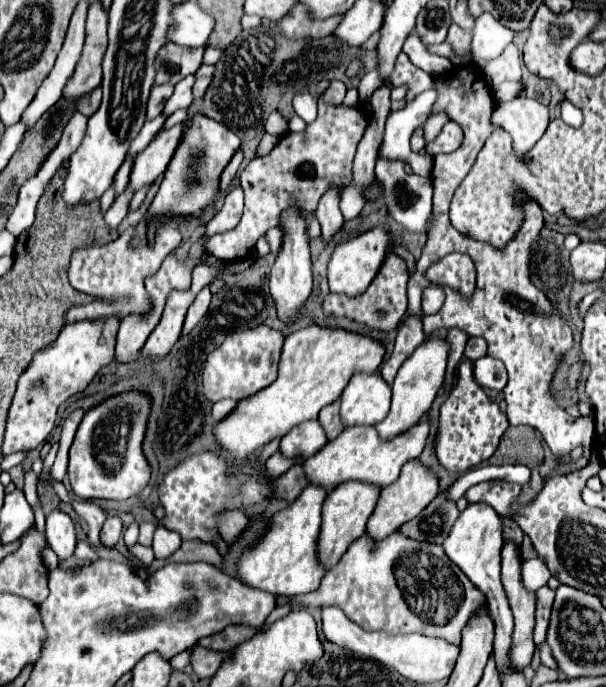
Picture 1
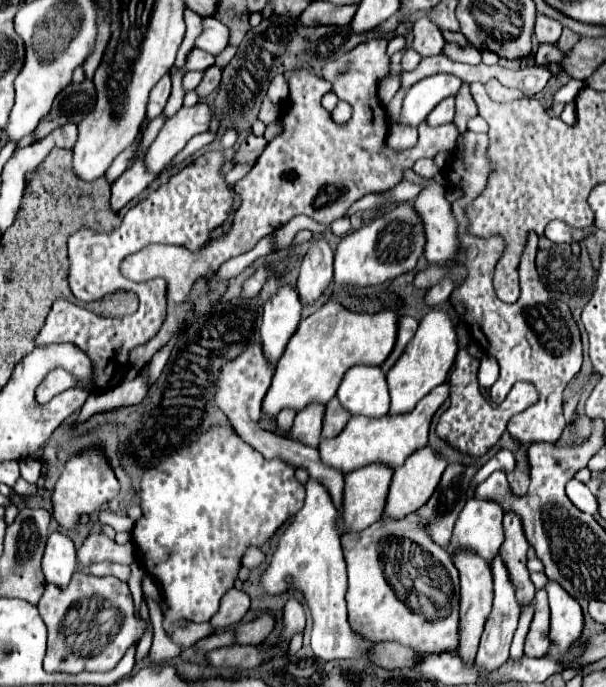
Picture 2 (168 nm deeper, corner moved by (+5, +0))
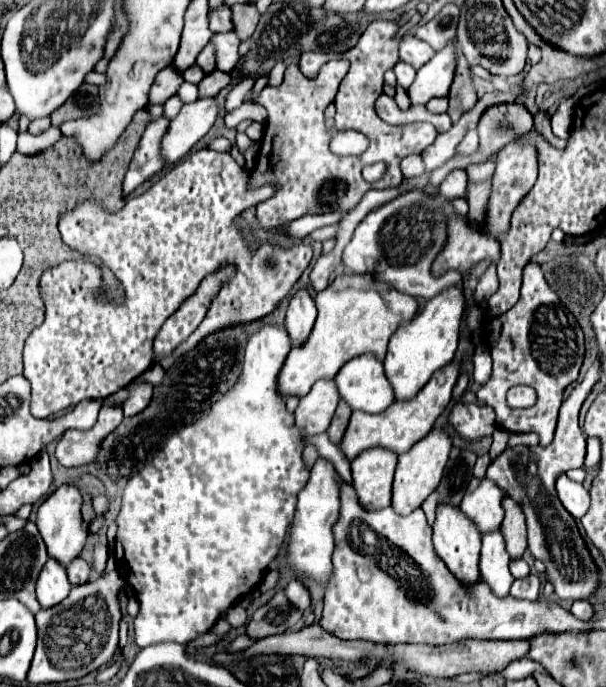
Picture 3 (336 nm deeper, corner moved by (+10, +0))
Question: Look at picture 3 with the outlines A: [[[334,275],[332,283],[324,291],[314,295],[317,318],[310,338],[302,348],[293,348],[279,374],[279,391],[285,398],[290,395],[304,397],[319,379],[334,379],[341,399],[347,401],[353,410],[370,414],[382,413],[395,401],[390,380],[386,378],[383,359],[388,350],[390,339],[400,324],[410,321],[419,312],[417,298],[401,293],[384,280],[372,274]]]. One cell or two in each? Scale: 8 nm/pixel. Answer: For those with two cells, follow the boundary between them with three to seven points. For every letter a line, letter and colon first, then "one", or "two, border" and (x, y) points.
A: two, border (382, 360), (369, 352), (363, 352), (350, 358), (333, 378)

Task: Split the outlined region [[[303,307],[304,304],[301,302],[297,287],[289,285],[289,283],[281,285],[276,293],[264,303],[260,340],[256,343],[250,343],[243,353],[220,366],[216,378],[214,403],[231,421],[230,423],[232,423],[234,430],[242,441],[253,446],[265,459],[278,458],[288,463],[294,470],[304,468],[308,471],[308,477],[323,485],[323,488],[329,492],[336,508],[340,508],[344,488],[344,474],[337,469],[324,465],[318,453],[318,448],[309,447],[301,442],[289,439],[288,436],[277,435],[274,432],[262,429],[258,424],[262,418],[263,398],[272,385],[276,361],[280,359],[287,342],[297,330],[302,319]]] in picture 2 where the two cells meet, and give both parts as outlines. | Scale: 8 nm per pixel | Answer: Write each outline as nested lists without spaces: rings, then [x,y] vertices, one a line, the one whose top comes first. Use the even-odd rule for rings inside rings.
[[[281,285],[264,303],[260,343],[267,359],[276,363],[301,322],[304,304],[295,285]]]
[[[260,341],[250,343],[243,353],[220,366],[214,393],[215,406],[219,407],[222,413],[228,417],[242,441],[253,446],[265,459],[278,458],[288,463],[294,470],[304,468],[308,471],[308,477],[323,485],[323,488],[329,492],[336,508],[340,508],[344,488],[344,474],[337,469],[324,465],[318,453],[318,448],[309,447],[301,442],[289,439],[288,436],[277,435],[274,432],[262,429],[258,424],[262,418],[262,401],[272,385],[275,369],[276,363],[272,363],[267,359]]]

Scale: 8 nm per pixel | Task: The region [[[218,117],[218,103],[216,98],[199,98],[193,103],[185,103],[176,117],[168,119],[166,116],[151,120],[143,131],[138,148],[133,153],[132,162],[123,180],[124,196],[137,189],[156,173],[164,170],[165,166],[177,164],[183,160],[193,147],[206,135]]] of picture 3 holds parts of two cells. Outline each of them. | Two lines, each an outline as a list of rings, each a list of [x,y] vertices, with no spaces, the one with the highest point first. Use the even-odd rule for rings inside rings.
[[[199,98],[185,103],[170,120],[161,141],[161,153],[167,166],[183,160],[206,135],[218,117],[216,98]]]
[[[166,116],[158,117],[151,120],[143,131],[123,180],[125,197],[167,166],[161,153],[161,141],[168,130],[170,120]]]

